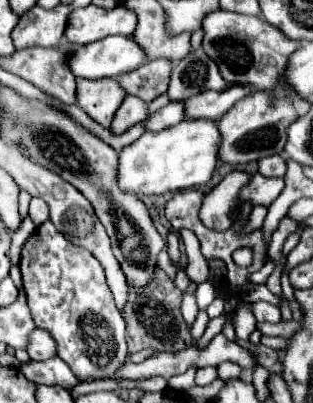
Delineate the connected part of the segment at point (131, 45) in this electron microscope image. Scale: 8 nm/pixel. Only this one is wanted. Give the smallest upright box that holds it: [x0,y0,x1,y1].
[68,35,146,77]

